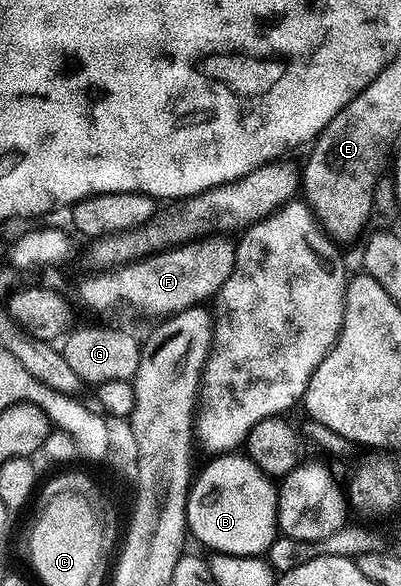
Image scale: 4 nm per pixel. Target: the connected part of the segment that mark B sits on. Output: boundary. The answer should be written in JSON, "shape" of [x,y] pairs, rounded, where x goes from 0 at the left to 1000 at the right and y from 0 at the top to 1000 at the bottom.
{"shape":[[[541,775],[501,799],[501,807],[484,811],[479,814],[476,824],[469,831],[469,838],[461,843],[461,899],[466,903],[469,913],[494,922],[506,933],[521,935],[524,944],[536,942],[564,942],[579,949],[636,949],[648,951],[651,942],[661,942],[681,928],[681,908],[686,915],[686,869],[691,863],[691,833],[686,831],[683,821],[671,817],[666,812],[656,811],[636,797],[631,797],[613,780],[596,775]]]}

